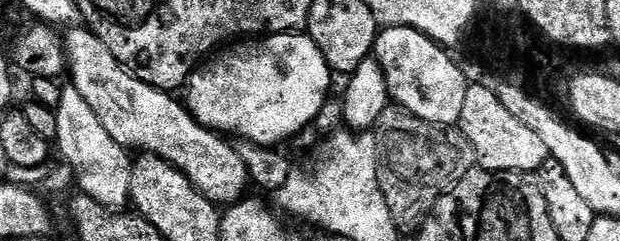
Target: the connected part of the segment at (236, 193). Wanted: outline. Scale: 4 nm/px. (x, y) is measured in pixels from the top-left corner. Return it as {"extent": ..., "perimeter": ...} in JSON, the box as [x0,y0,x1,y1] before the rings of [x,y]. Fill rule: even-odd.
{"extent":[63,28,251,207],"perimeter":[[[70,28],[63,42],[67,73],[70,78],[73,76],[72,88],[87,99],[91,111],[99,115],[99,123],[107,127],[107,135],[111,135],[115,143],[171,163],[218,207],[235,205],[246,196],[245,188],[250,188],[251,182],[236,144],[230,144],[222,134],[198,123],[188,108],[178,98],[178,102],[173,98],[176,96],[172,92],[151,87],[128,69],[121,68],[111,51],[107,51],[105,44],[88,28]]]}

